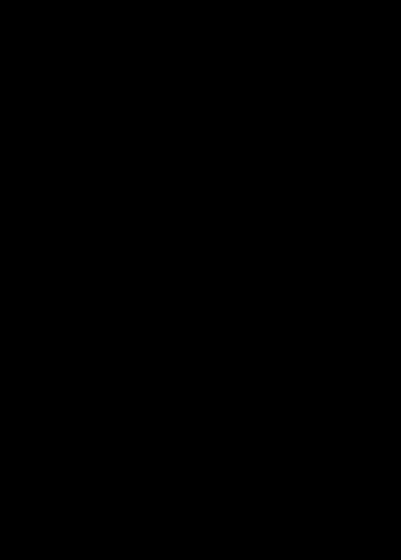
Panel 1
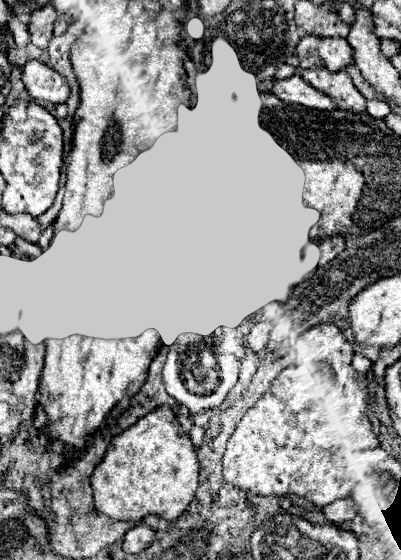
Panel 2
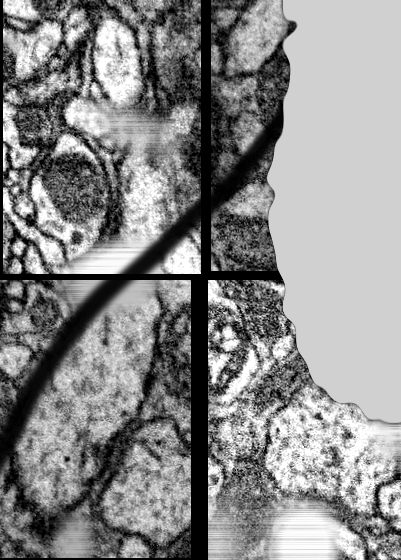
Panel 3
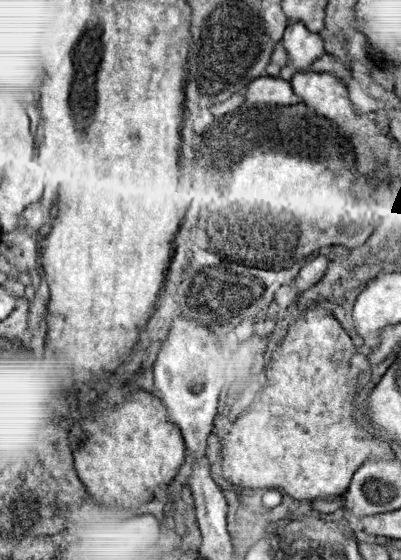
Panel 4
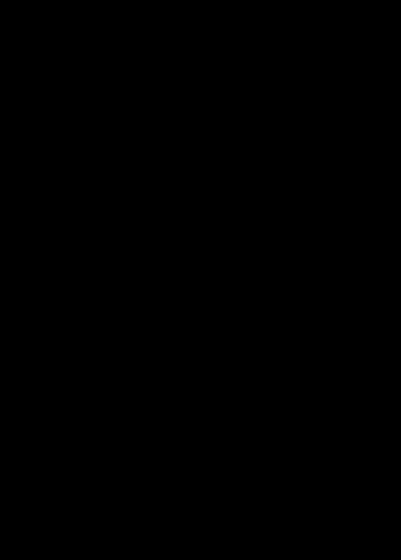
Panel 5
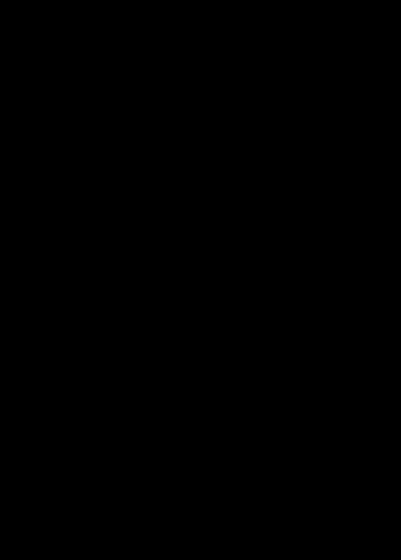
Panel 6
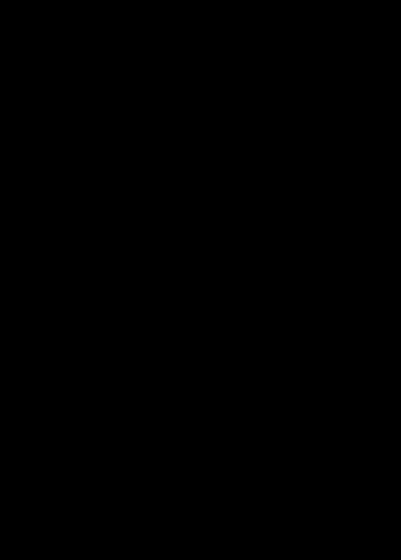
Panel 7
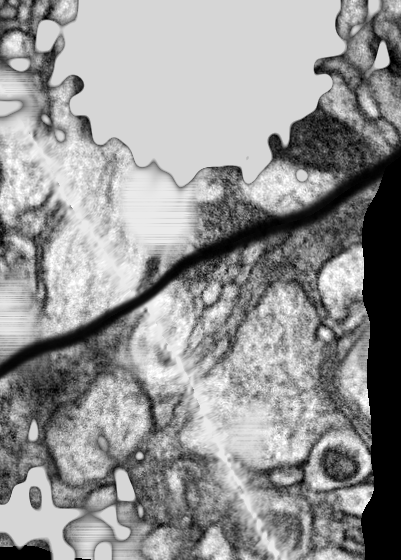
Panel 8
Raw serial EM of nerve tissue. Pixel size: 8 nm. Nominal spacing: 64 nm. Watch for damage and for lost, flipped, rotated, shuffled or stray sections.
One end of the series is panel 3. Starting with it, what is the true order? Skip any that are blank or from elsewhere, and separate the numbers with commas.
3, 2, 8, 4

